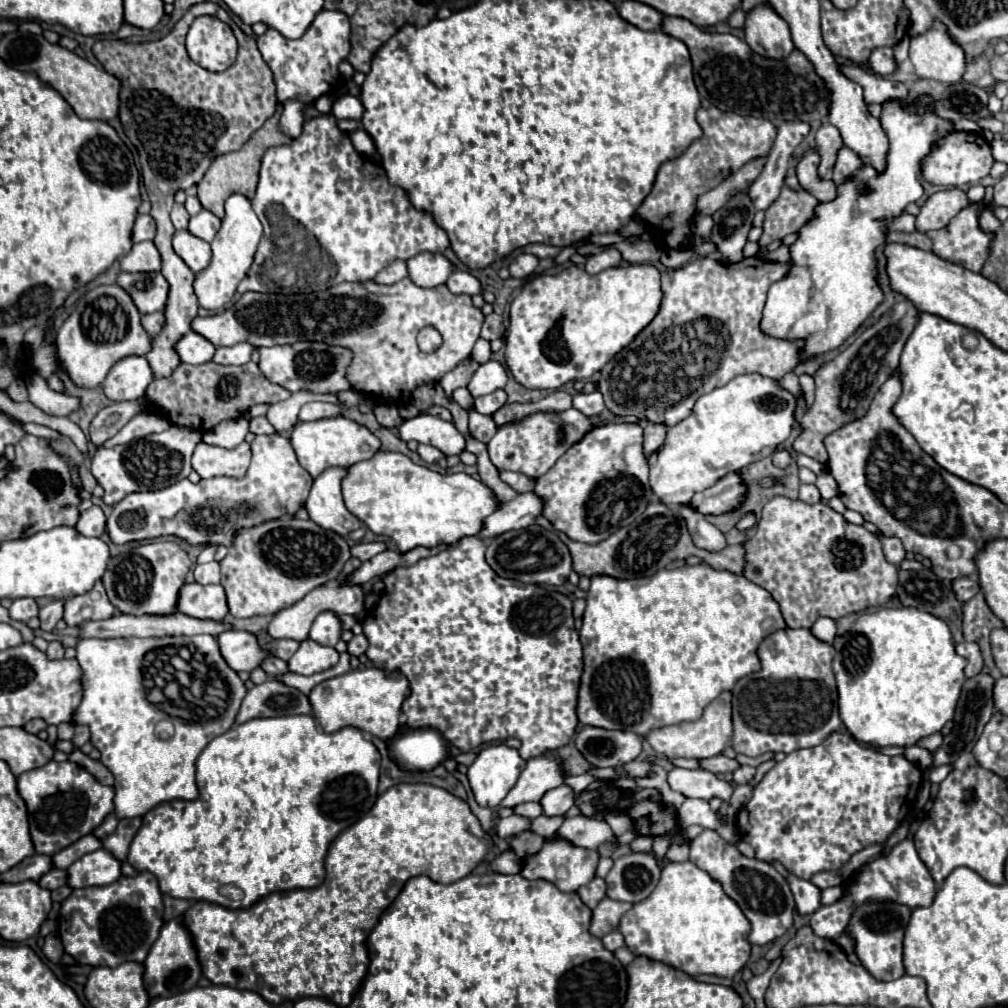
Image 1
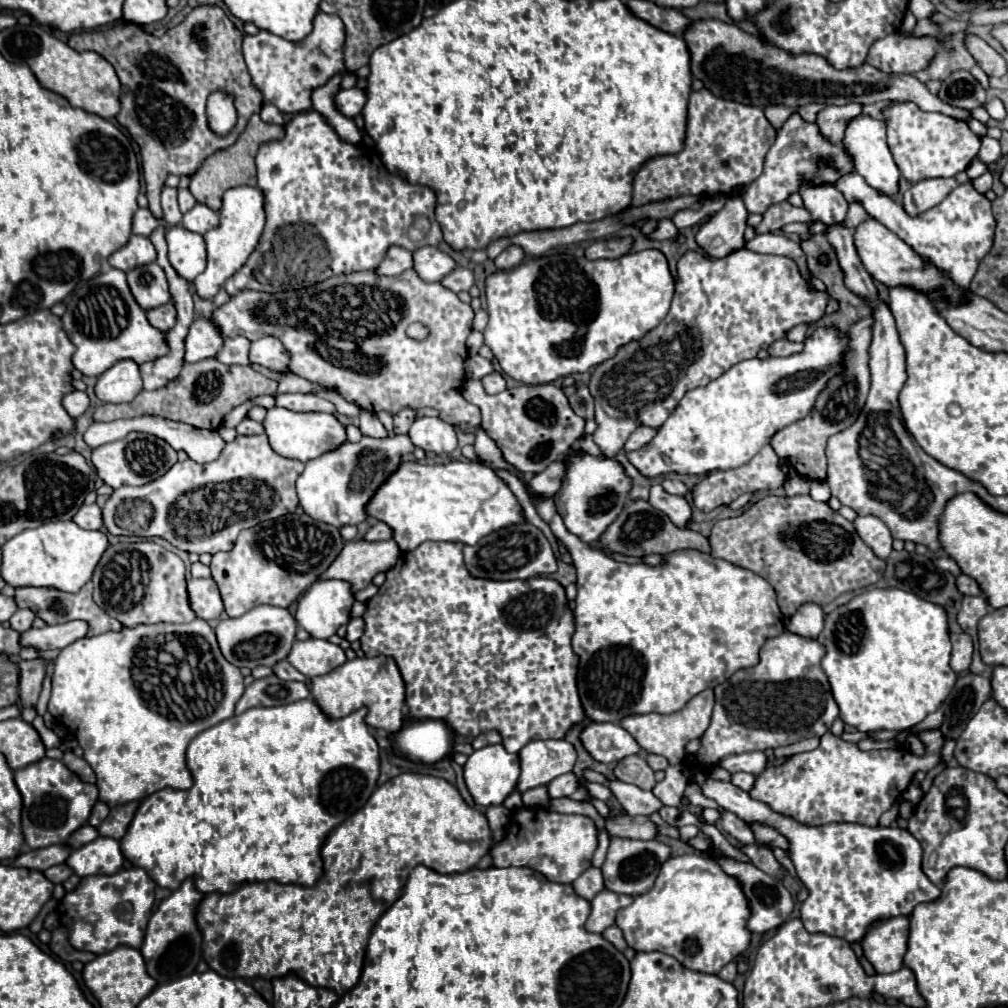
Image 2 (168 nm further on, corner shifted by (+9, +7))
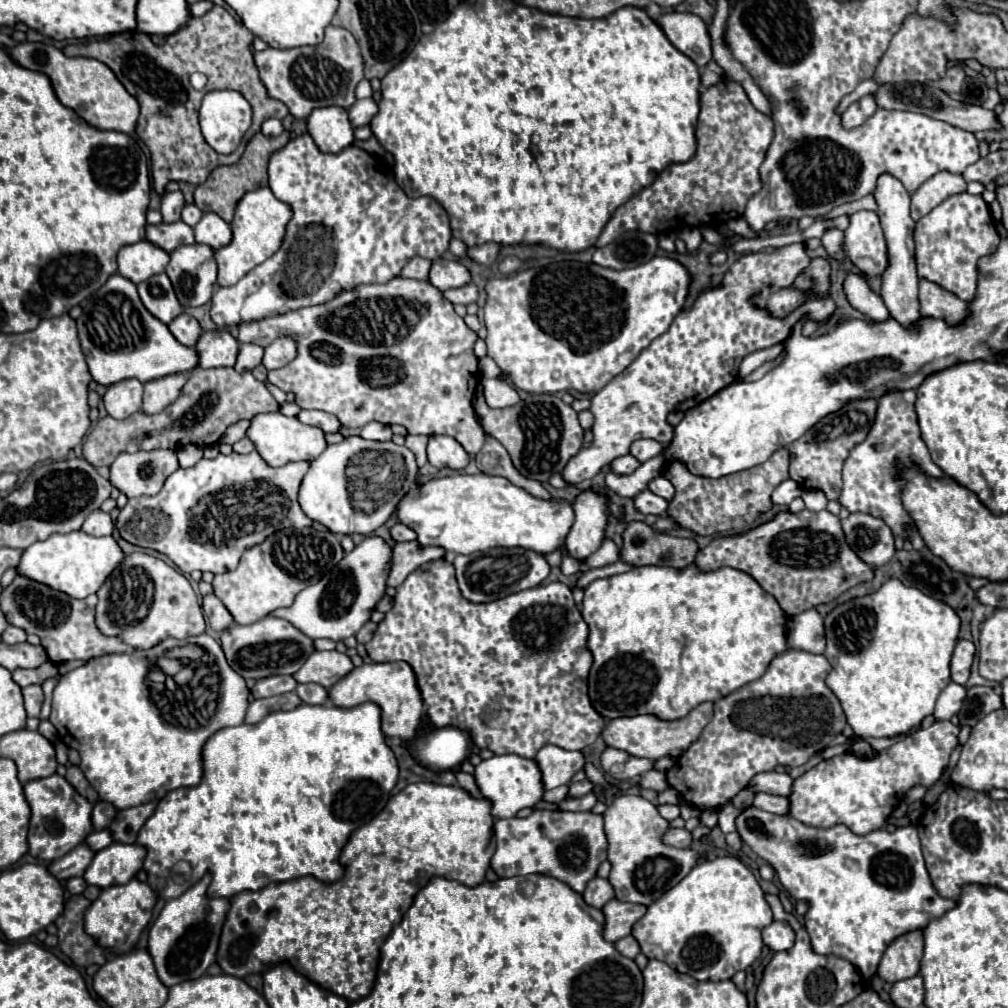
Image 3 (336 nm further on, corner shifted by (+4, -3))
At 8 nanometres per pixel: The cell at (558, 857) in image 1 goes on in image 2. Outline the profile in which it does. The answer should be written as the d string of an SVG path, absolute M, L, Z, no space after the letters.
M521 808L513 812L503 840L491 846L493 866L527 866L541 872L551 882L571 884L581 872L591 866L591 856L597 848L597 826L587 816L559 814L545 808Z

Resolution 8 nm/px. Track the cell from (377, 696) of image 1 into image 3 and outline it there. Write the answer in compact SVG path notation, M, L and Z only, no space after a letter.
M384 662L384 664L362 664L350 674L340 678L330 690L330 702L338 708L354 708L364 702L374 702L382 710L382 732L386 736L398 736L410 740L422 718L422 698L416 686L414 672L406 662Z

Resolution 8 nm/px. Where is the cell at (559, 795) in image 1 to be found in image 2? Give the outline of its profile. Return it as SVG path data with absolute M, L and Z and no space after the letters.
M567 772L567 774L561 774L557 776L555 780L551 780L547 784L549 788L549 796L551 798L563 798L563 796L571 796L577 788L579 788L579 778L573 774L573 772Z

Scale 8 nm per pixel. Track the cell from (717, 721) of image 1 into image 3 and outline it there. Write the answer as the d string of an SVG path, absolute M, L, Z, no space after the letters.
M702 702L700 706L690 710L688 716L684 716L680 720L672 720L672 722L654 718L650 714L632 716L632 718L616 718L616 720L610 720L606 724L602 736L604 736L608 746L626 750L632 756L642 756L642 758L648 758L648 760L658 760L658 758L664 758L664 756L678 758L700 738L702 730L712 720L712 712L714 712L712 706L714 706L712 702Z

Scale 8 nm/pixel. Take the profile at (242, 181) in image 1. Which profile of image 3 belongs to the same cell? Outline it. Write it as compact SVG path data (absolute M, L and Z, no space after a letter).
M262 132L254 134L252 140L248 142L242 158L232 164L232 166L218 166L210 172L210 178L204 182L204 184L198 184L196 190L194 190L194 204L202 210L202 212L214 212L218 214L222 220L226 222L232 222L232 216L234 216L234 208L236 208L236 202L250 190L256 190L256 188L262 188L268 184L268 174L266 174L266 166L268 166L268 158L272 152L284 148L288 144L290 136L288 132L282 132L280 136L274 136L274 138L268 138L264 136Z

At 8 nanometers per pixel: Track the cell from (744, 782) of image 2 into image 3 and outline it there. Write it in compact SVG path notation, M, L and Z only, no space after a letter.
M756 792L752 804L754 804L756 808L766 810L766 812L772 812L772 814L786 814L786 812L788 812L788 798L784 798L784 796L774 796L774 794Z

